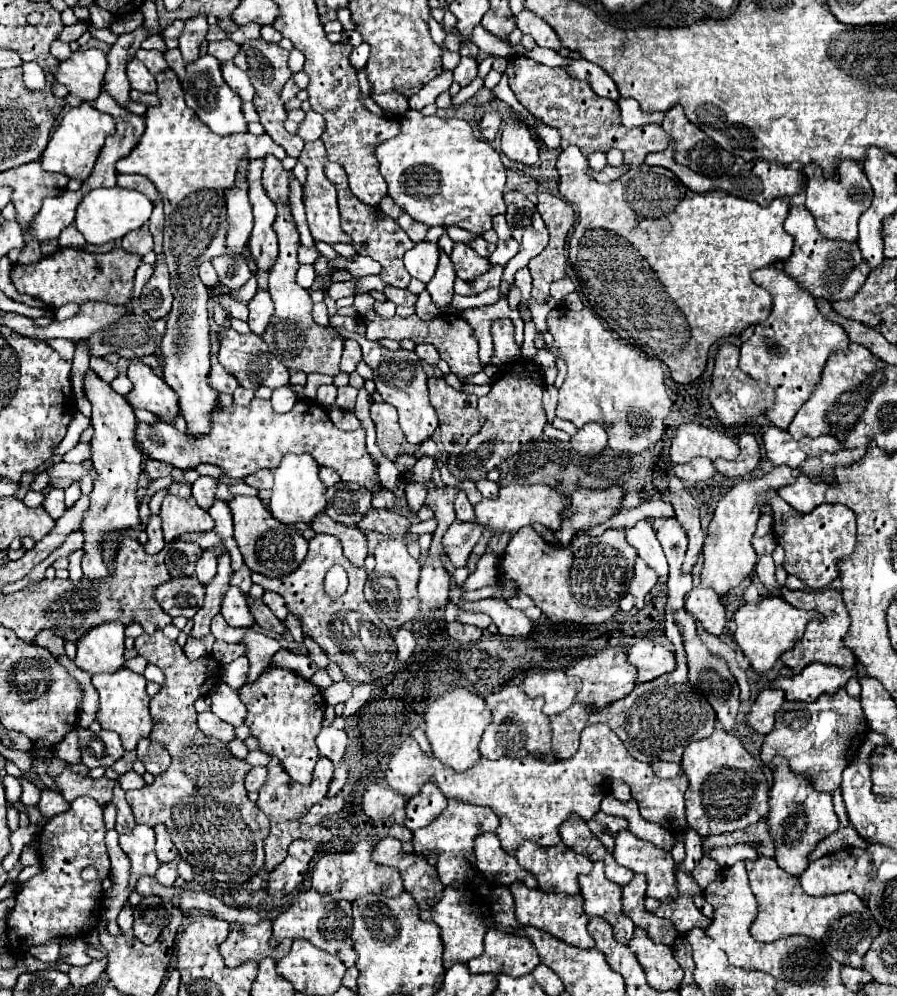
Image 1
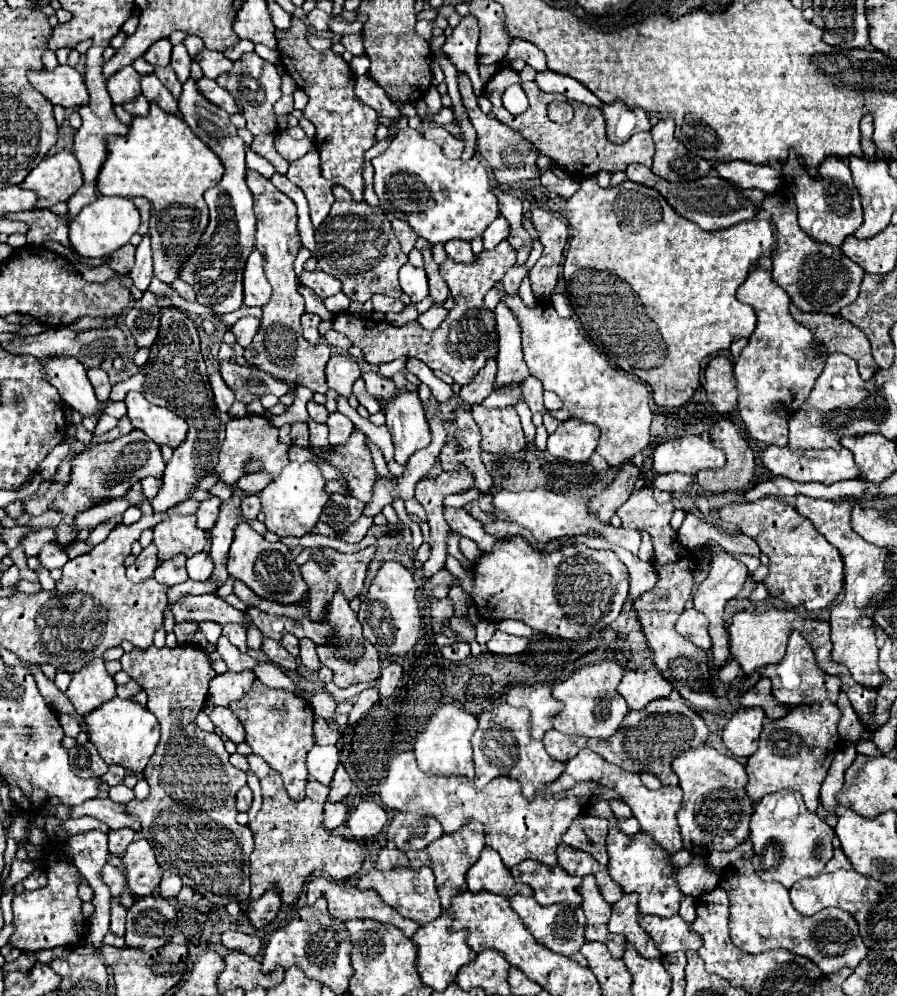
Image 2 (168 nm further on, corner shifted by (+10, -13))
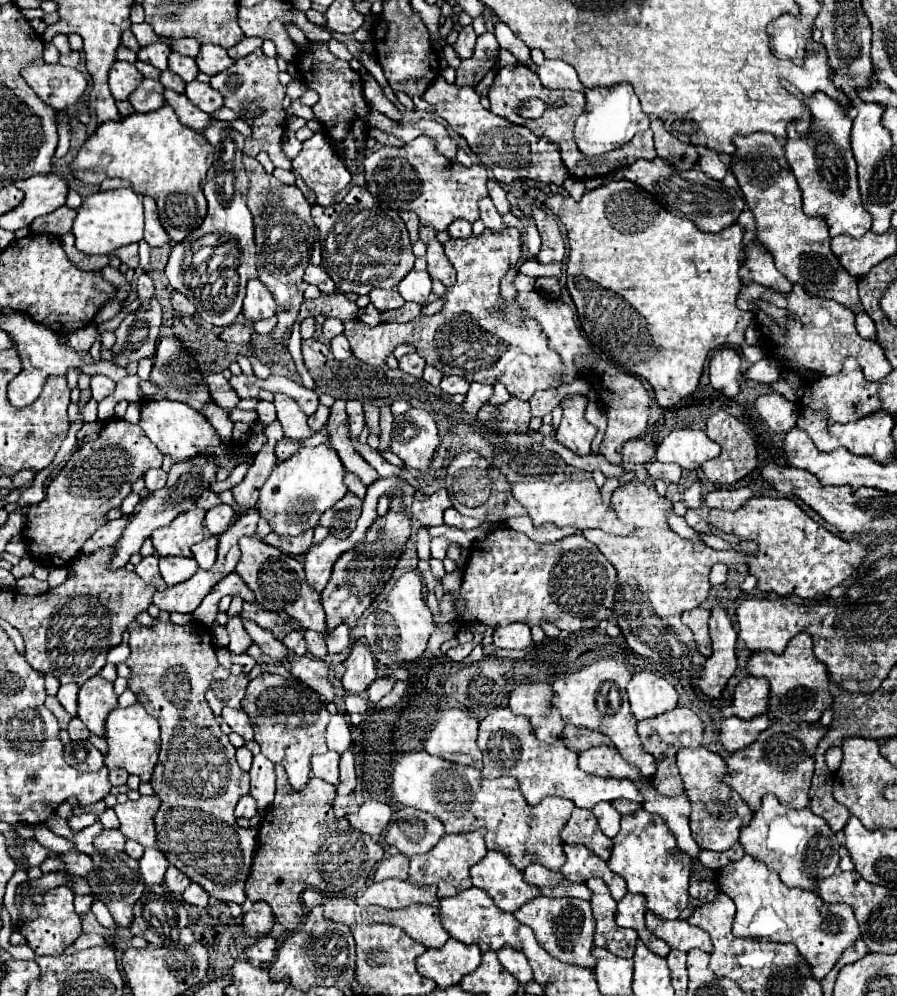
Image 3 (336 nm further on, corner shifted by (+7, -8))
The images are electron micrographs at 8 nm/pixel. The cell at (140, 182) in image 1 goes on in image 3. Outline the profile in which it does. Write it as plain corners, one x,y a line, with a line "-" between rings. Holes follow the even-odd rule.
143,197
143,205
145,205
145,237
143,237
143,239
145,239
151,247
165,245
165,243
169,241
169,235
165,233
165,229
163,229
161,223
159,223
155,201
153,201
151,197

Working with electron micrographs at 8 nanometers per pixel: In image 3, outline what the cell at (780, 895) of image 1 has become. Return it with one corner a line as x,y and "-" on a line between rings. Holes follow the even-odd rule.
745,855
737,863
717,871
719,889
729,895
737,907
733,935
739,939
767,939
773,943
793,943
811,965
813,977
823,979
847,947
853,947
861,937
853,909
839,903
839,911
823,903
813,891
789,889
781,883
775,871
769,871
761,861

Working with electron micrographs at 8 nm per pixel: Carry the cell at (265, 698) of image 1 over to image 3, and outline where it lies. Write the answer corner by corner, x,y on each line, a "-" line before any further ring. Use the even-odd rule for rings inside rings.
261,673
249,681
241,709
253,723
255,741
261,745
261,753
269,761
283,765
291,787
301,791
309,781
309,759
315,753
327,751
325,727
329,721
329,711
325,709
321,697
301,681

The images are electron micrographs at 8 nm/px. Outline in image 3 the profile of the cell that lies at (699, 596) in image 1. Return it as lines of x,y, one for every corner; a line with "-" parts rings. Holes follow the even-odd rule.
703,607
683,611
683,623
693,631
697,649
705,657
711,655
711,637
709,637
709,629
707,629
707,619
709,619
709,611

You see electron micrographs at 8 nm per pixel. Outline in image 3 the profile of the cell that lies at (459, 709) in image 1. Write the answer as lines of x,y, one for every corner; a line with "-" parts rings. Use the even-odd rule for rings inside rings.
447,709
425,741
425,751
453,763
481,769
481,751
475,743
477,725
479,721
473,719
465,709

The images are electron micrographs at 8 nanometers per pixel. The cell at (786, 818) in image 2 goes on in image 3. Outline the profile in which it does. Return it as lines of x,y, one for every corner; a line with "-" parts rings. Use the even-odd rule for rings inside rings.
765,795
761,809
755,811
751,823
741,829
741,845
747,855
763,861
771,871
775,871
787,887
799,889
811,889
819,879
835,875
841,847
825,819
817,817
809,807
785,807
775,795

